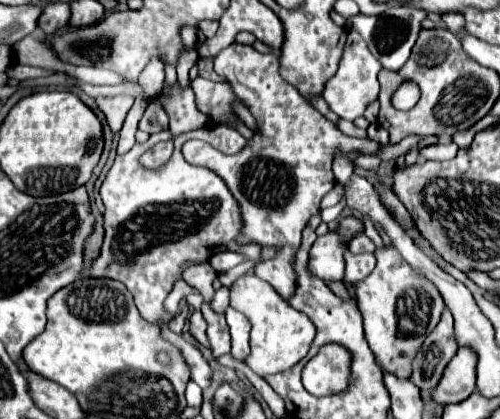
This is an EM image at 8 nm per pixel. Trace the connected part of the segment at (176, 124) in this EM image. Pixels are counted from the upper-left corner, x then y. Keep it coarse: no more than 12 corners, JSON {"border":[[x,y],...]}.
{"border":[[162,85],[160,105],[170,133],[182,135],[210,123],[194,103],[194,91]]}

